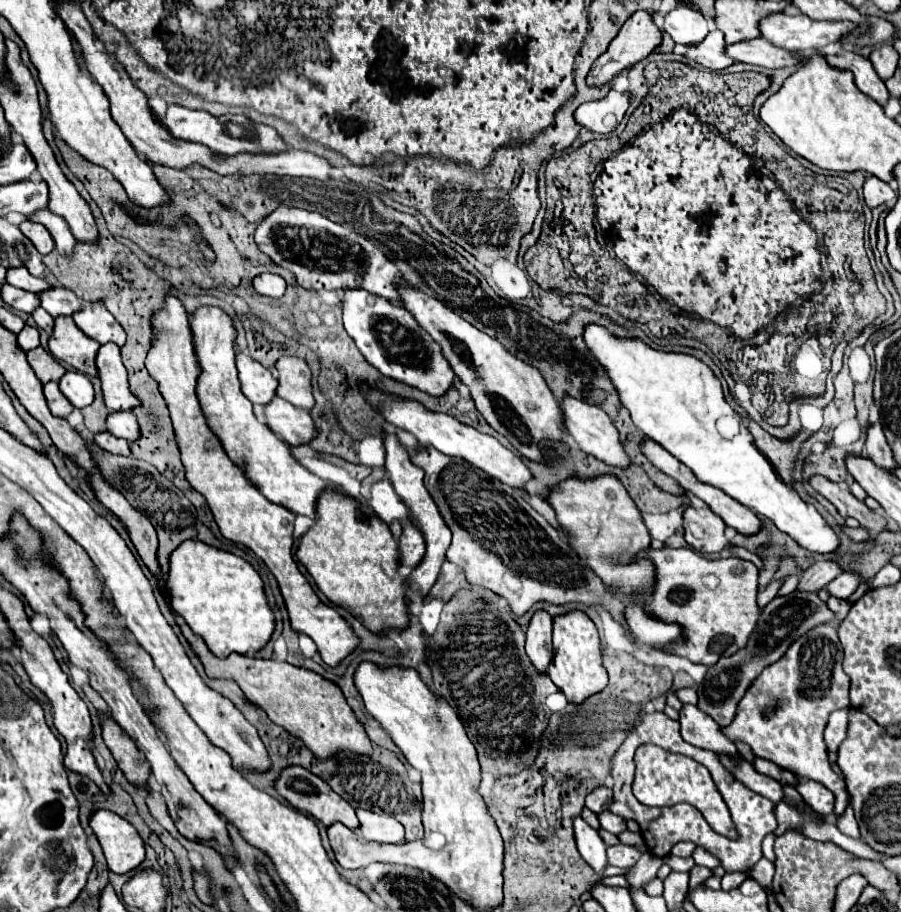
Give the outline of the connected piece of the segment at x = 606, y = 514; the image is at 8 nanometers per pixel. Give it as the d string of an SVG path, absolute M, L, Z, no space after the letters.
M599 476L599 478L569 478L559 484L559 490L551 490L549 504L557 512L557 520L563 528L569 530L569 542L575 552L591 566L591 570L613 588L619 598L627 602L627 624L629 636L635 644L645 644L651 648L661 648L667 642L677 642L683 638L681 628L677 624L665 624L651 618L643 610L643 600L651 594L651 586L655 584L655 568L649 560L637 560L631 564L623 564L625 560L633 560L637 552L647 550L651 536L641 518L639 508L631 502L627 490L619 484L615 476Z

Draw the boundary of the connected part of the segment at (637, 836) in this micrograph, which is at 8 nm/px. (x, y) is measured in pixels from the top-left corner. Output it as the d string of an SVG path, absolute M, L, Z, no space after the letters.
M629 830L623 831L621 834L618 835L619 840L627 845L636 846L642 854L648 851L643 837L640 833L631 832Z

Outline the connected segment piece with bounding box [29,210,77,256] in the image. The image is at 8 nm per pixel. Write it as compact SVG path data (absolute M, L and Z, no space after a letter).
M39 210L39 214L31 214L29 216L33 222L39 222L43 224L49 232L51 232L51 238L55 242L55 248L59 250L59 254L63 256L69 256L75 248L75 238L67 226L67 222L63 218L59 218L57 214L53 214L51 210Z

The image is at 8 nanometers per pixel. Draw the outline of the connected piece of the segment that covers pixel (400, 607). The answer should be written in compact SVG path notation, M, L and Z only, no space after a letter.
M323 492L317 502L317 520L313 528L301 536L297 550L299 562L313 576L317 588L343 610L351 612L365 628L373 634L383 634L387 630L403 630L409 626L409 612L405 600L405 578L397 574L399 568L399 550L393 540L389 526L373 512L373 508L361 498L347 498L339 492Z

